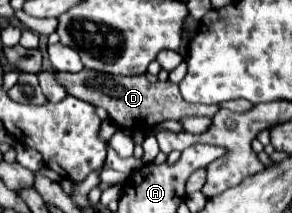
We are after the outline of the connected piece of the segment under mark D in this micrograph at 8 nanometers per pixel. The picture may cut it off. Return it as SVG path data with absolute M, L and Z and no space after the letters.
M80 70L76 74L70 72L58 72L58 80L60 84L64 84L66 92L72 94L74 98L80 98L84 102L90 102L94 106L102 106L108 110L110 118L114 124L118 124L120 128L130 128L130 130L138 130L140 122L146 126L156 126L158 122L164 120L178 120L182 116L212 116L214 114L214 106L204 108L198 104L188 104L178 90L178 84L166 80L166 82L148 82L144 74L140 76L114 76L114 74L106 74L106 72L98 72L98 70Z

